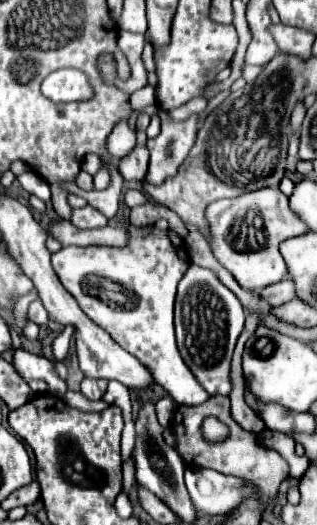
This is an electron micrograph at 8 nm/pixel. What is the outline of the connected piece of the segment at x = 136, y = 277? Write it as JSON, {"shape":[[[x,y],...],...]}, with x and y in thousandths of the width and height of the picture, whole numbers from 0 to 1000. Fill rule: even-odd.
{"shape":[[[407,434],[413,465],[394,476],[325,469],[199,469],[161,484],[167,514],[186,537],[230,560],[256,590],[344,640],[420,674],[558,770],[621,773],[666,754],[621,731],[603,705],[584,697],[552,655],[546,617],[552,560],[571,526],[590,518],[603,495],[552,446],[502,442],[489,434]]]}

